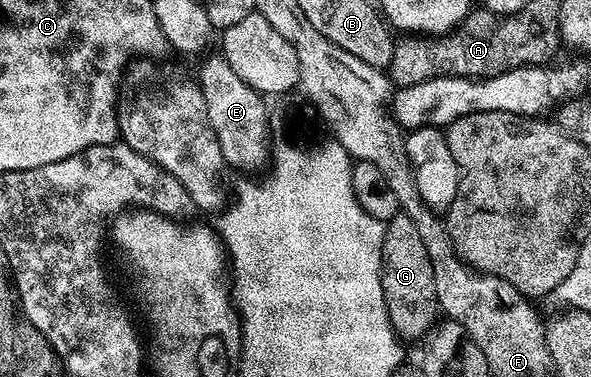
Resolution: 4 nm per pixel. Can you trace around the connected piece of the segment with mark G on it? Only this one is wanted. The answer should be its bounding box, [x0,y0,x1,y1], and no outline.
[381,213,439,340]

